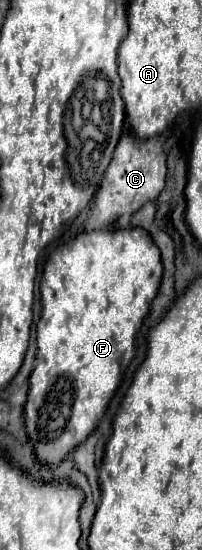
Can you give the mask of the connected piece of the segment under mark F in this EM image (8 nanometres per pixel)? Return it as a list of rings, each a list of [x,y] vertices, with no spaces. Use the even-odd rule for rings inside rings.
[[[144,229],[78,233],[66,243],[58,257],[48,261],[42,273],[42,315],[36,325],[36,367],[30,375],[28,419],[26,433],[34,445],[34,455],[40,463],[56,467],[70,451],[74,451],[96,429],[114,397],[124,367],[136,353],[136,333],[150,311],[150,303],[158,295],[164,267],[160,249]]]

